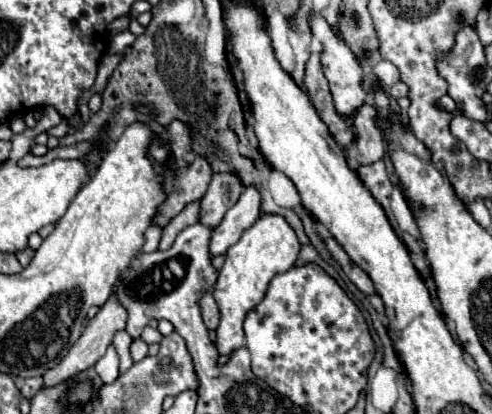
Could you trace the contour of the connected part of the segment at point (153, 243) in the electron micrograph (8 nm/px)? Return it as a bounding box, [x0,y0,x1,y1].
[143,225,163,253]

